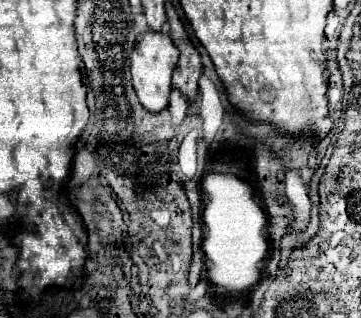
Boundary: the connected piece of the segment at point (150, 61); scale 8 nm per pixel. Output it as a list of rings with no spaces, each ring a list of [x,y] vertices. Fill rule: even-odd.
[[[147,30],[139,42],[135,44],[131,52],[131,76],[133,76],[133,88],[139,96],[139,102],[149,112],[161,112],[169,106],[169,94],[171,94],[171,76],[179,60],[179,50],[171,42],[169,34],[165,32],[153,32]]]

